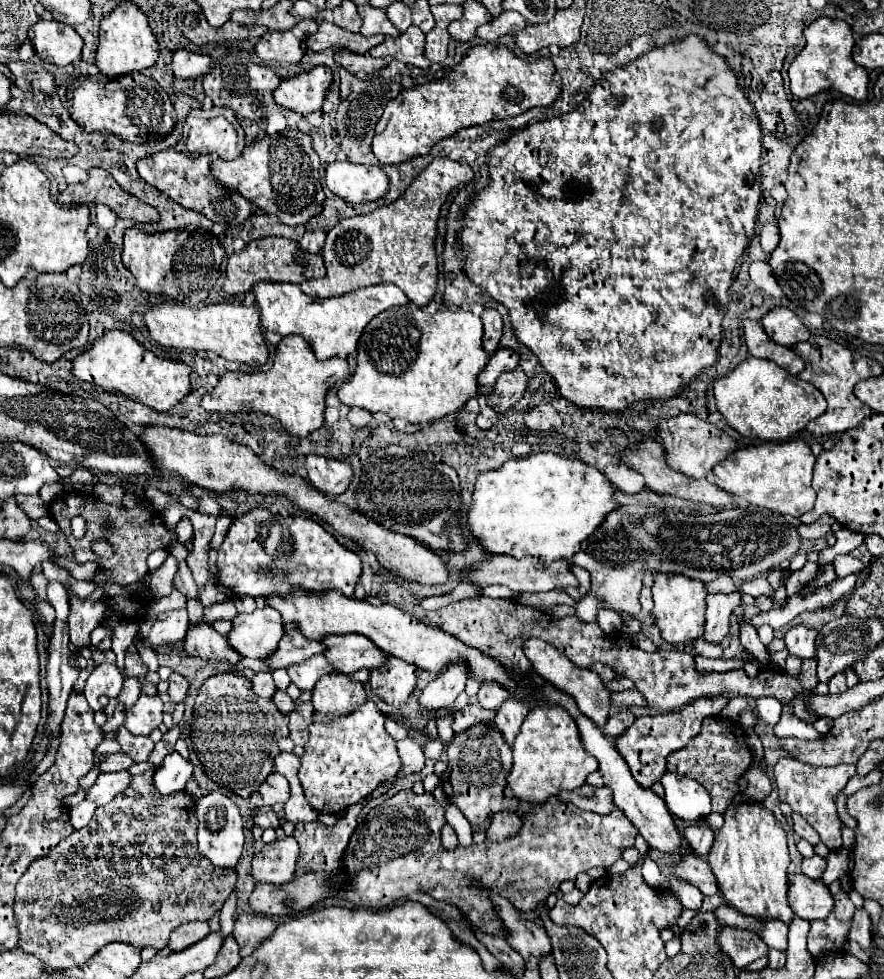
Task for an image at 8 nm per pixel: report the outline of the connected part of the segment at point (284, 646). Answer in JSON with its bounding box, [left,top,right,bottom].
[266,629,326,669]

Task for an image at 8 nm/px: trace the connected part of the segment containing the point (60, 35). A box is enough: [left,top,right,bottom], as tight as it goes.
[30,19,82,65]

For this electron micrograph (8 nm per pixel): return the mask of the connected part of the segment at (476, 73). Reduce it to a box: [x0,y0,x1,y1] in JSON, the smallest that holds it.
[372,45,560,165]

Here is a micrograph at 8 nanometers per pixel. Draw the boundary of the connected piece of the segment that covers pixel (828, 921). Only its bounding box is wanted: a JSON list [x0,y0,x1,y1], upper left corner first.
[808,891,856,959]

